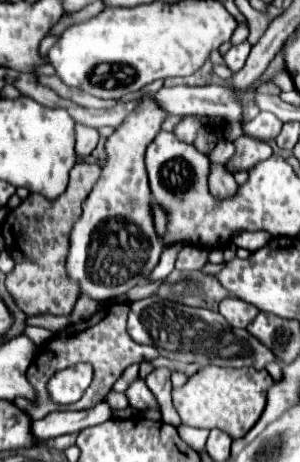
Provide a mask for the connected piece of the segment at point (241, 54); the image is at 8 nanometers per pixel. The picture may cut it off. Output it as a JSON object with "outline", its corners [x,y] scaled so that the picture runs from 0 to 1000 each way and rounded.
{"outline":[[[807,91],[800,100],[773,100],[773,104],[747,117],[747,130],[753,130],[760,147],[767,147],[773,156],[807,152],[807,143],[820,139],[827,113],[833,113],[833,95],[827,95],[827,91]]]}

